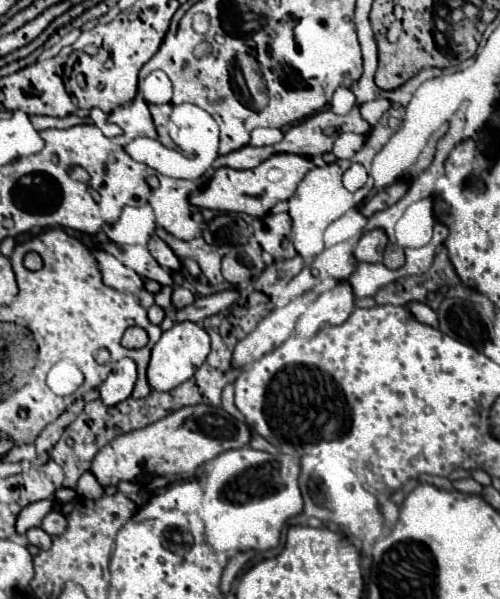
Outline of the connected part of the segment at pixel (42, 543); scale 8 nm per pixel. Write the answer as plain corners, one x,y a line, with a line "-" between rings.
28,529
26,531
26,535
28,535
28,539
30,539
30,543
32,545
36,545
38,549
48,549
50,545
52,545
52,537
46,533
46,531
42,531
42,529

